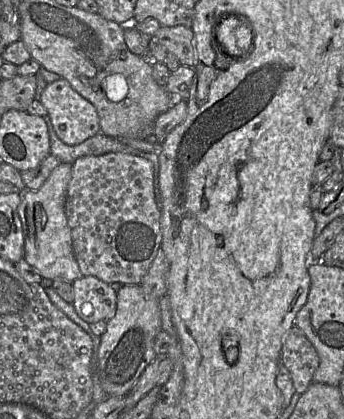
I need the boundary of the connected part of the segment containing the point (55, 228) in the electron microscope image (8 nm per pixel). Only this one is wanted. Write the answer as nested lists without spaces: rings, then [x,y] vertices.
[[[61,162],[37,190],[22,192],[18,207],[24,235],[24,259],[44,279],[65,279],[71,283],[83,274],[74,255],[72,236],[68,226],[65,202],[72,175],[72,164]]]

